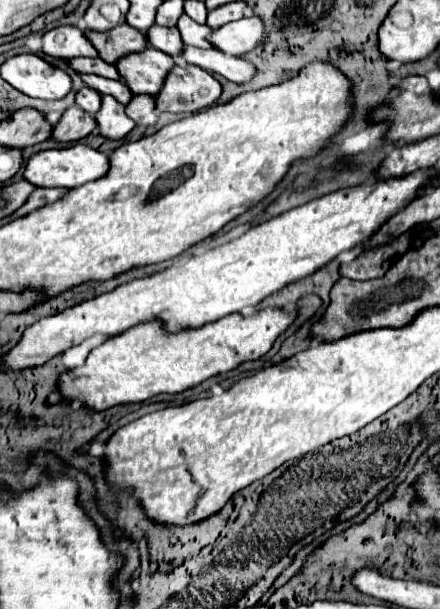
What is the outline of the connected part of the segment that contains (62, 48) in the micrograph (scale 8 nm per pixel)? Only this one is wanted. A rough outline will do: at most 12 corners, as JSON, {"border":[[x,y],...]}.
{"border":[[59,26],[43,36],[55,58],[97,56],[85,30]]}

